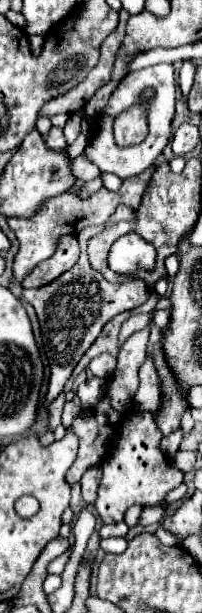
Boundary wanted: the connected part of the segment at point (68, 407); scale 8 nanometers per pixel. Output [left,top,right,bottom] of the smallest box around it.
[61,397,81,427]

